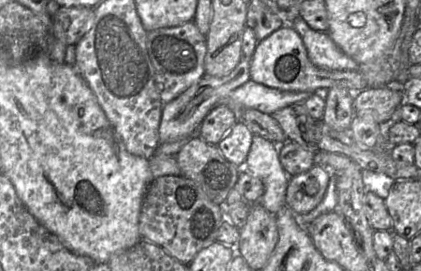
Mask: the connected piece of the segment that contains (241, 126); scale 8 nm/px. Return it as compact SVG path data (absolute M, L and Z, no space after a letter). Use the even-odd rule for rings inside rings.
M238 121L220 140L217 146L228 161L239 168L243 168L252 144L252 138L253 133L242 121Z

